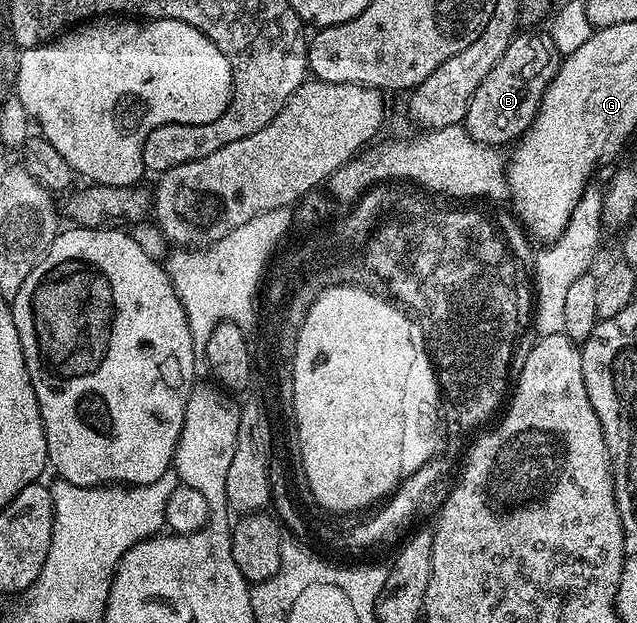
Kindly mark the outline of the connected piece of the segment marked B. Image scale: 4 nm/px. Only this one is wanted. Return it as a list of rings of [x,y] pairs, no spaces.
[[[526,29],[511,39],[504,57],[496,61],[492,73],[480,81],[480,89],[472,93],[464,120],[466,132],[489,147],[505,148],[521,139],[540,109],[540,101],[558,72],[563,56],[545,30]]]

